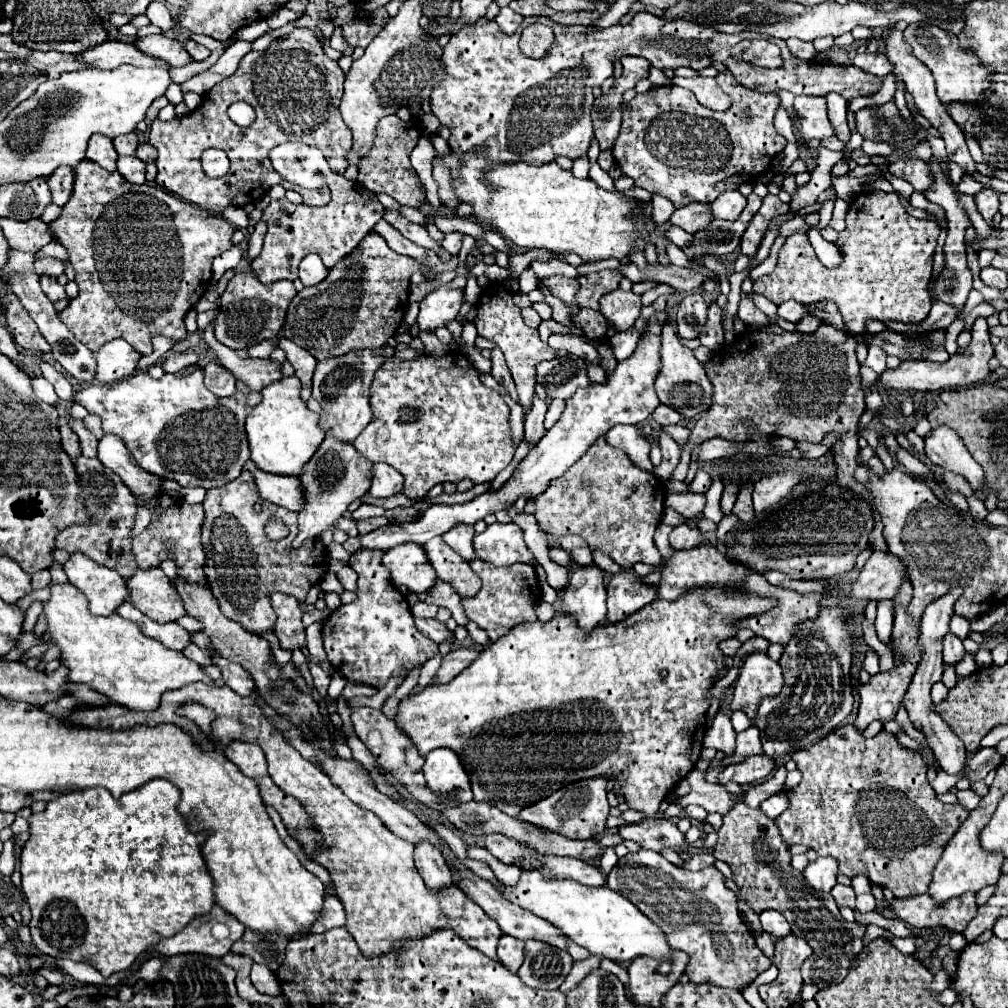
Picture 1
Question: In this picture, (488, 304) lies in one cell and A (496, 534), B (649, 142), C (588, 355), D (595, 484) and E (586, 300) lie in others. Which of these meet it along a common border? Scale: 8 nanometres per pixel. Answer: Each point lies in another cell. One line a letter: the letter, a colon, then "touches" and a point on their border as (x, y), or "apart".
A: apart
B: apart
C: touches (551, 347)
D: apart
E: apart

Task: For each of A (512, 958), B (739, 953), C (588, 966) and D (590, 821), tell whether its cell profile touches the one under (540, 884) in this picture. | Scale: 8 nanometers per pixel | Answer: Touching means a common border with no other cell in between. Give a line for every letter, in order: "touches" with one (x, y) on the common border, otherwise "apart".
A: apart
B: touches (642, 913)
C: touches (598, 954)
D: apart

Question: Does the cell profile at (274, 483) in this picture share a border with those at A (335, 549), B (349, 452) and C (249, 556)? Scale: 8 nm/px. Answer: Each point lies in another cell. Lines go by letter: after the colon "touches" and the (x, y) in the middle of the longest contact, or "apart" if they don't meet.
A: apart
B: touches (303, 494)
C: touches (258, 488)

